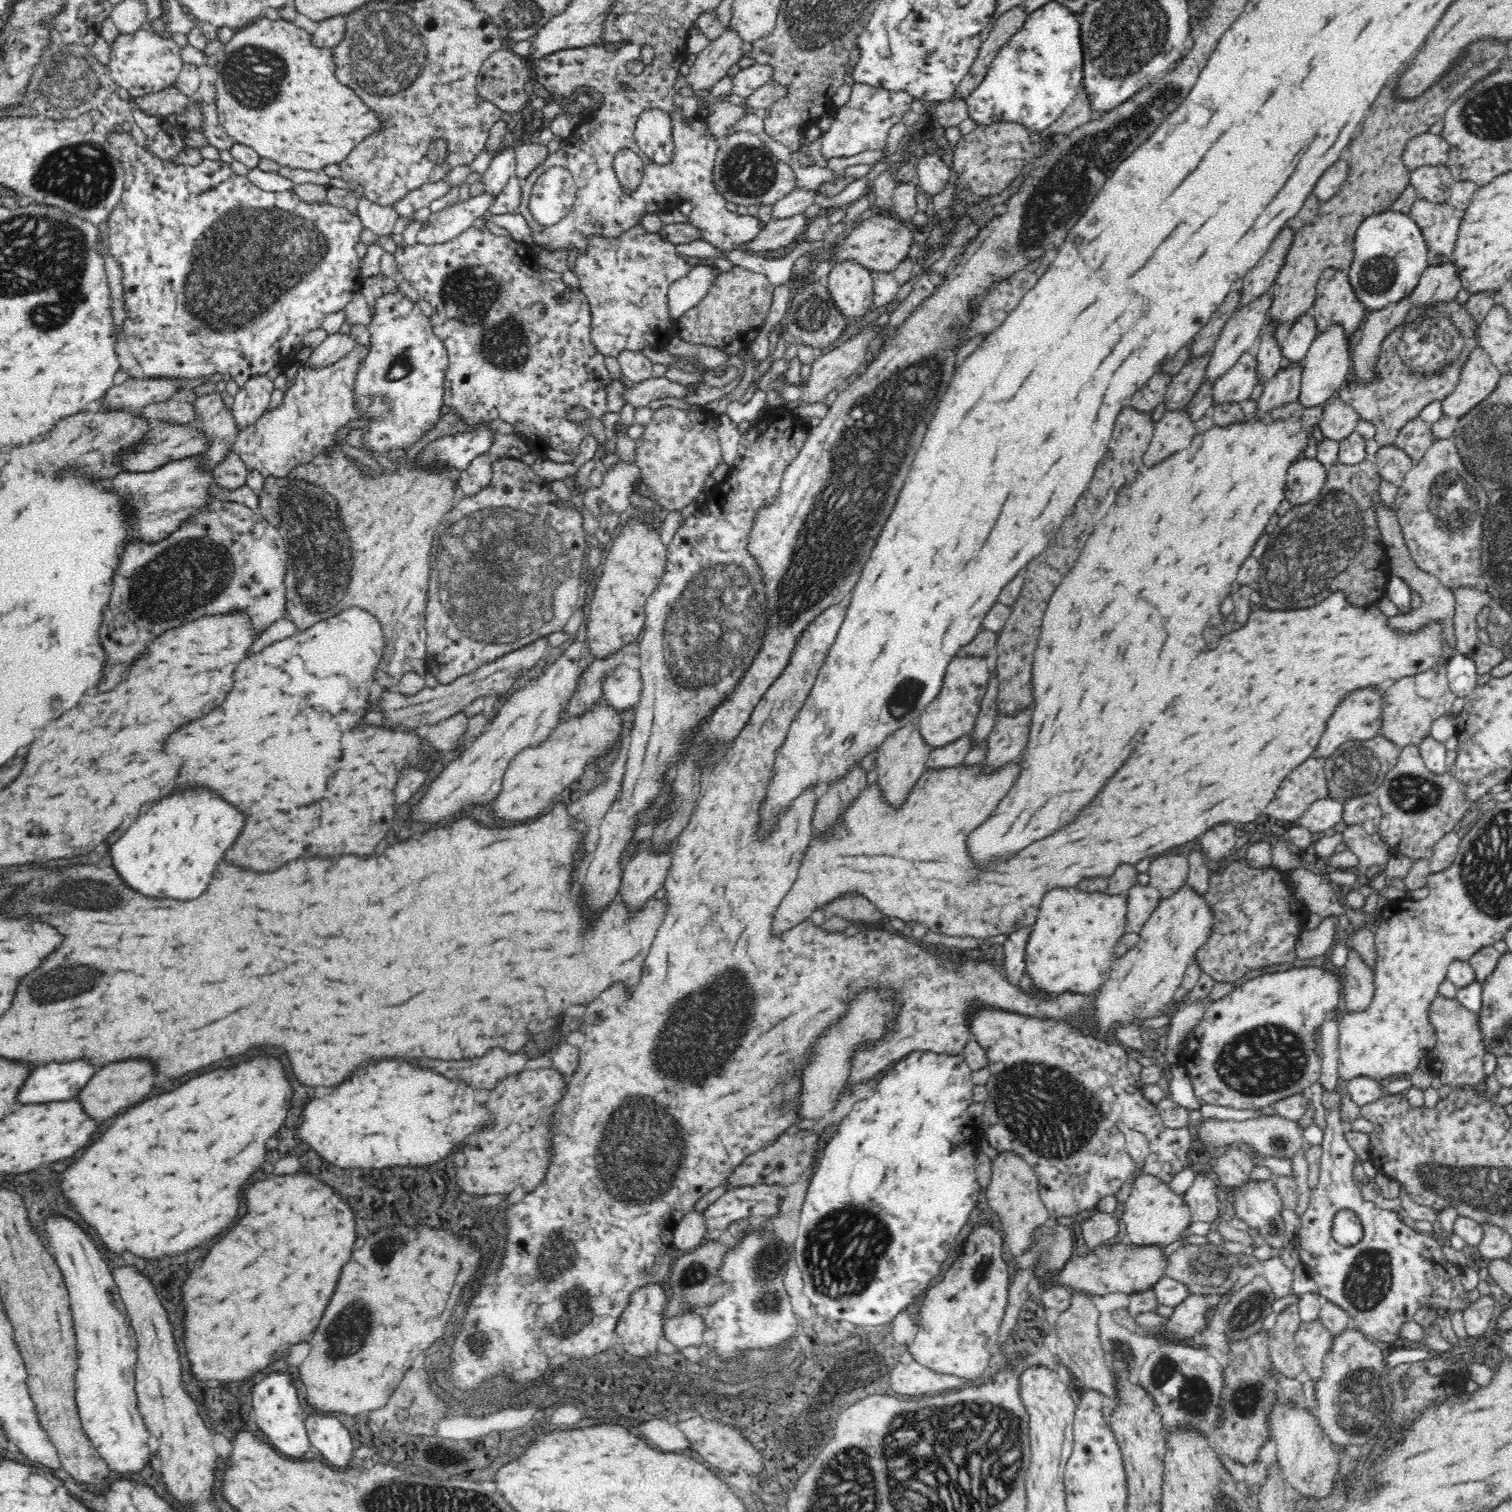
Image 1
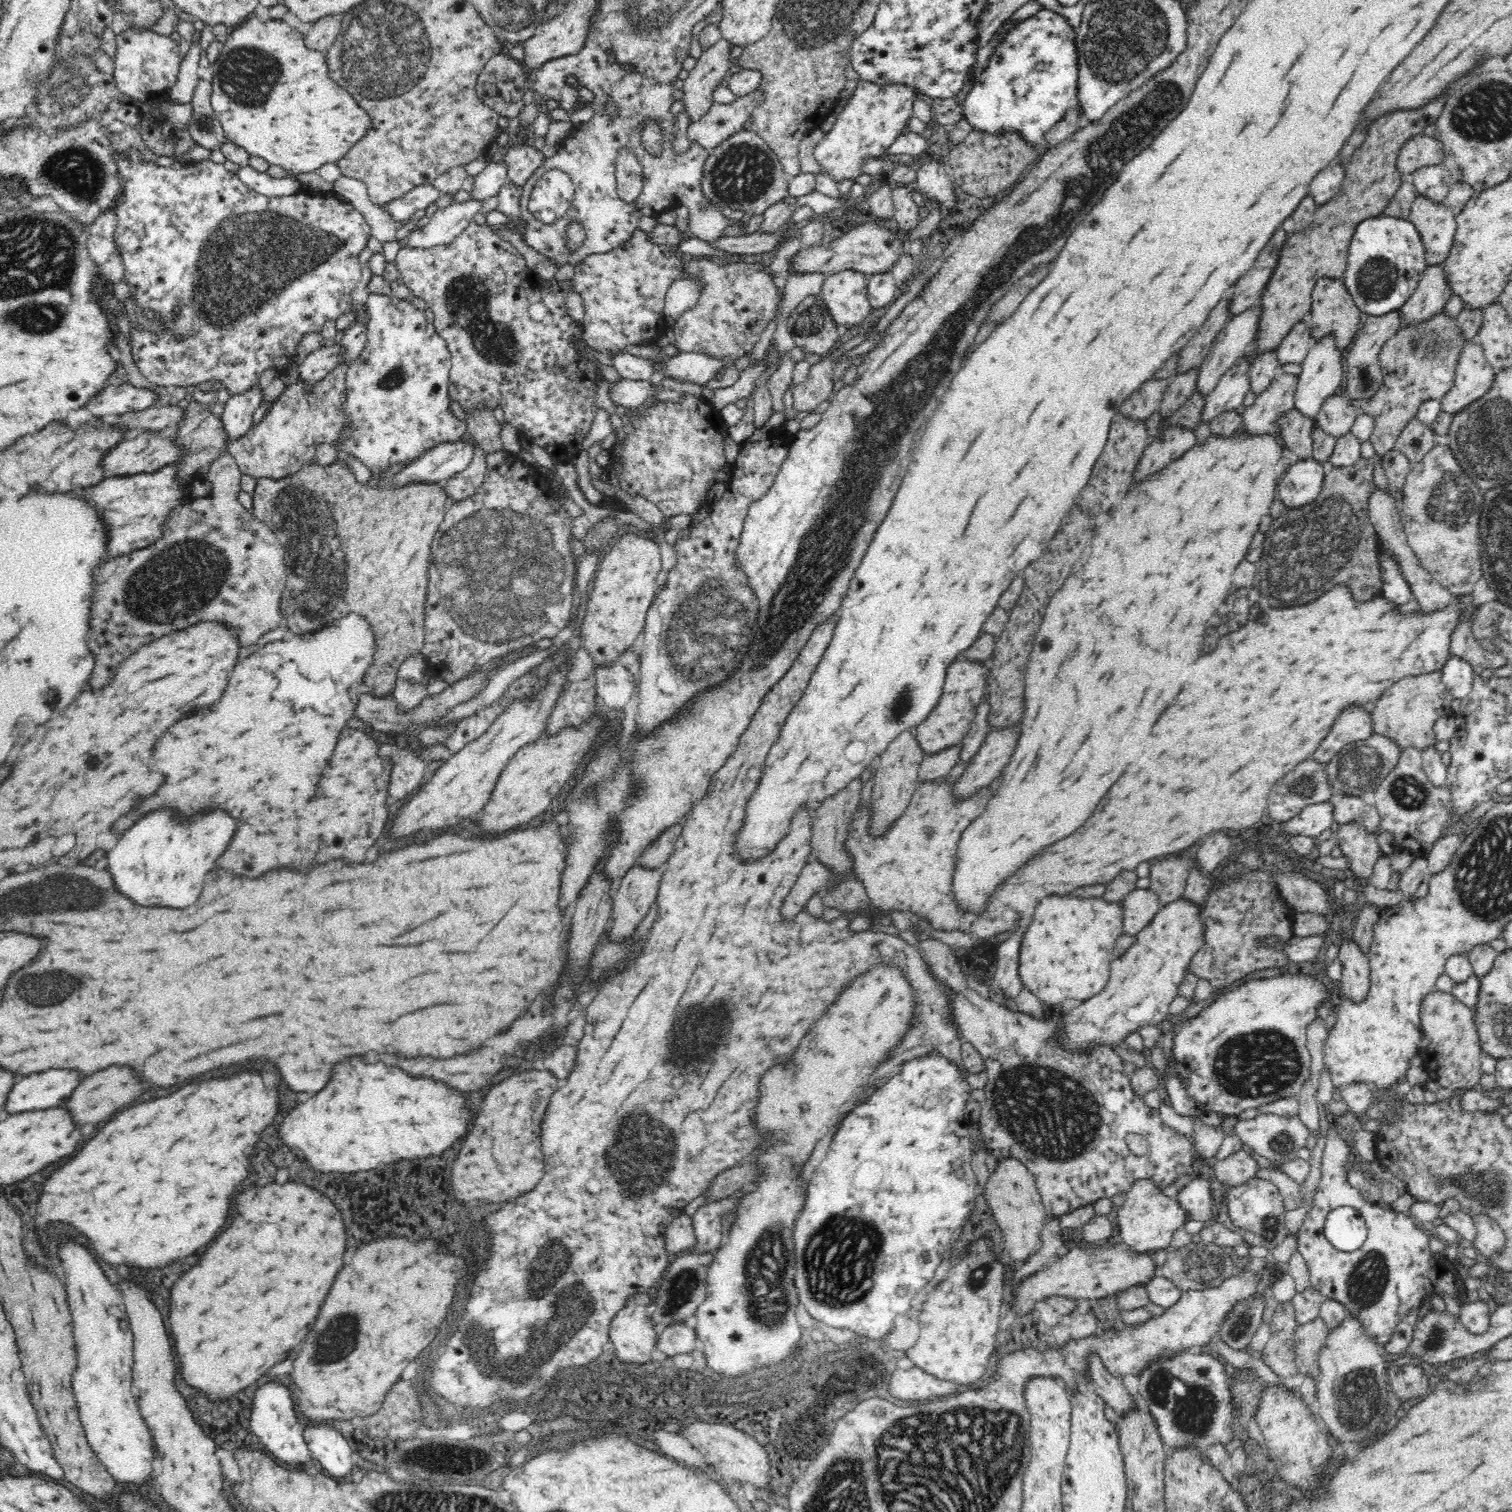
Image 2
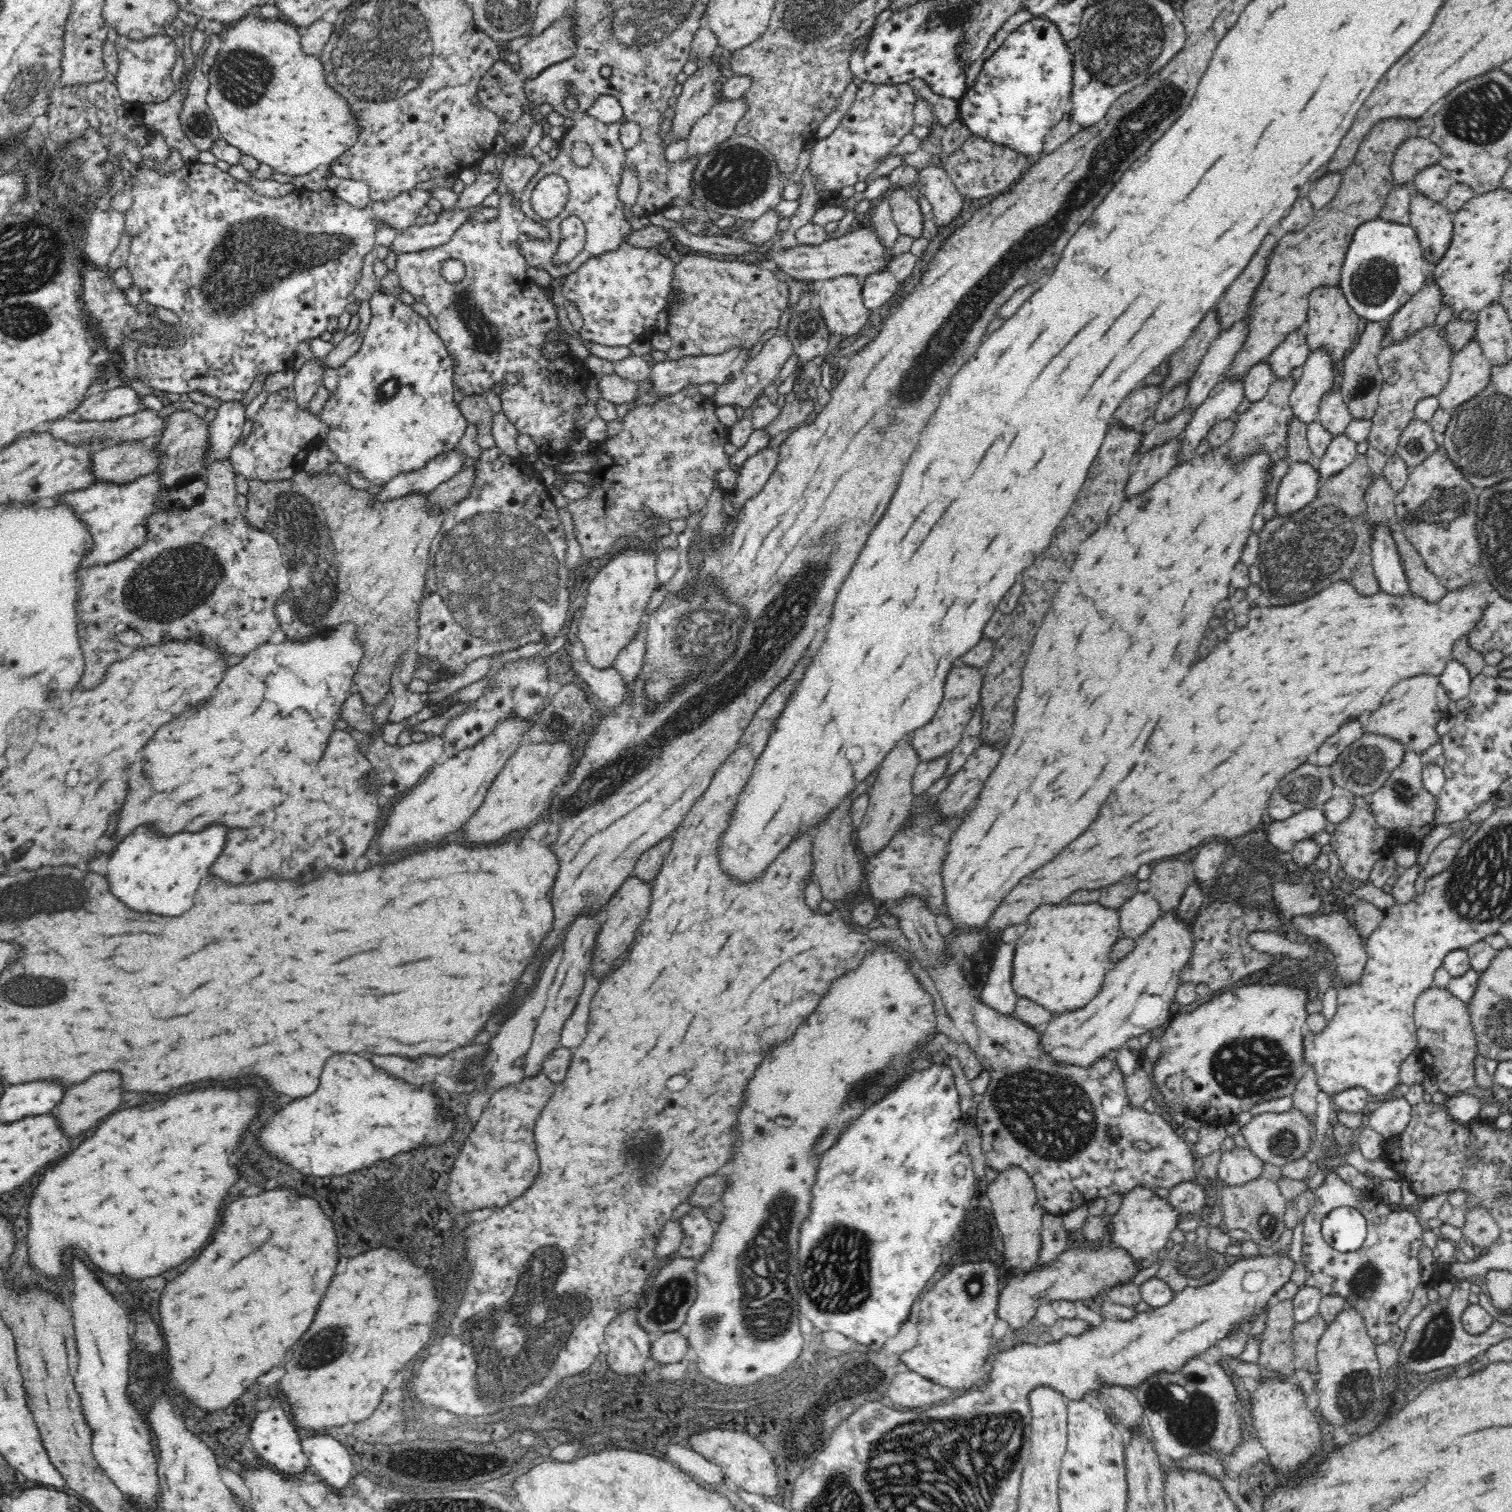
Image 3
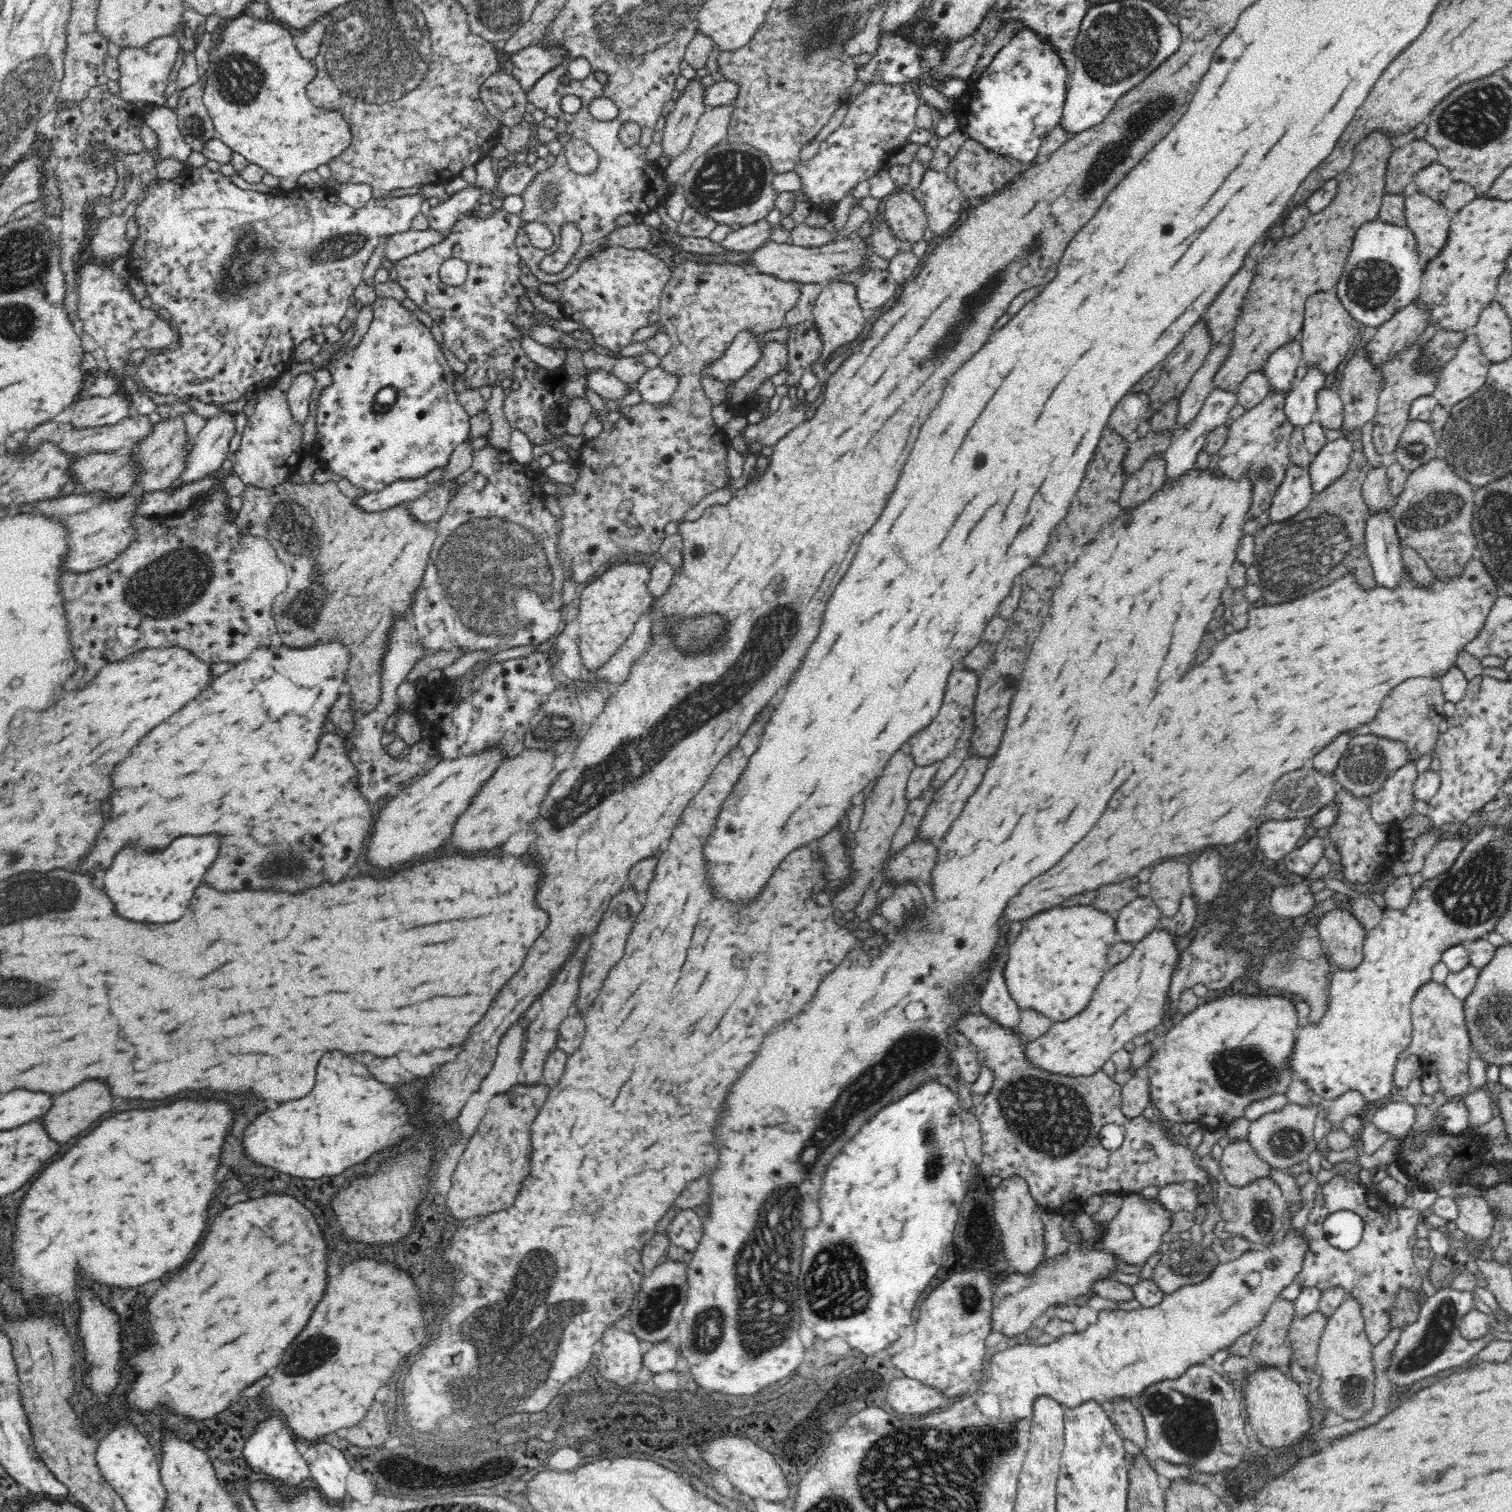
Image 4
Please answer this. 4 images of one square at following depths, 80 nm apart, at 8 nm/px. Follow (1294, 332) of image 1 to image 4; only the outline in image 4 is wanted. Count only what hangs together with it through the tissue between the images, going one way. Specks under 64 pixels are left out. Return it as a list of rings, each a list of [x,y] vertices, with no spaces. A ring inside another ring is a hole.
[[[1298,339],[1288,342],[1280,350],[1276,350],[1262,369],[1264,376],[1268,379],[1270,392],[1288,394],[1294,384],[1294,377],[1298,366],[1302,366],[1302,348]]]

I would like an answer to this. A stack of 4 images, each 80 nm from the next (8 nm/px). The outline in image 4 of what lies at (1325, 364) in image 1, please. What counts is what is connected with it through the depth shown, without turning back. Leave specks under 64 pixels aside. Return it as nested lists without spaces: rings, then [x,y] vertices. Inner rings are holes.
[[[1310,367],[1306,375],[1294,384],[1286,394],[1284,414],[1293,428],[1304,428],[1311,424],[1316,416],[1316,394],[1324,388],[1325,376],[1316,367]]]

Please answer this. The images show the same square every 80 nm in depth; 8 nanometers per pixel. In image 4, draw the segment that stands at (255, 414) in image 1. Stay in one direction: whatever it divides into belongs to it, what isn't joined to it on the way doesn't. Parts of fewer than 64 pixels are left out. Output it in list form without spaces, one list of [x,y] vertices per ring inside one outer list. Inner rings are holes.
[[[220,413],[205,423],[193,440],[191,450],[184,456],[184,470],[175,481],[178,487],[209,476],[229,458],[228,444],[234,436],[235,423],[231,414]]]

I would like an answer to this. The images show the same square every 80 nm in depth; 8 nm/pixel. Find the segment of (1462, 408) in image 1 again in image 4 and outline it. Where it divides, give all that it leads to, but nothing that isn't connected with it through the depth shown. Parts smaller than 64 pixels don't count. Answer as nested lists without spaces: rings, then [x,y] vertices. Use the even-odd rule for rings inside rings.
[[[1468,333],[1457,354],[1436,375],[1436,388],[1432,395],[1442,406],[1454,406],[1484,386],[1488,374],[1487,359],[1478,339]]]

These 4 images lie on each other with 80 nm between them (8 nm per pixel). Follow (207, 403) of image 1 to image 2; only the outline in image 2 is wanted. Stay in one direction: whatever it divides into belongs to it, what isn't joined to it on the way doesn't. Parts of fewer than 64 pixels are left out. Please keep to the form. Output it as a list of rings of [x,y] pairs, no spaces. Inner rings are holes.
[[[191,401],[187,408],[183,410],[181,426],[170,435],[176,449],[180,451],[180,460],[176,460],[174,465],[178,467],[176,477],[186,479],[188,477],[204,477],[210,464],[227,452],[226,433],[224,427],[220,425],[218,416],[212,416],[210,409],[205,403]]]

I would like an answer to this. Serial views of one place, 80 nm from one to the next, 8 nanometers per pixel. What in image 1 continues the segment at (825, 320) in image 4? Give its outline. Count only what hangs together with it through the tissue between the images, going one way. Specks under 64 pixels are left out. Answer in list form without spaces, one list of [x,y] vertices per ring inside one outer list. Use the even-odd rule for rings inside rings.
[[[854,261],[834,265],[825,286],[845,320],[862,317],[873,308],[871,272]]]

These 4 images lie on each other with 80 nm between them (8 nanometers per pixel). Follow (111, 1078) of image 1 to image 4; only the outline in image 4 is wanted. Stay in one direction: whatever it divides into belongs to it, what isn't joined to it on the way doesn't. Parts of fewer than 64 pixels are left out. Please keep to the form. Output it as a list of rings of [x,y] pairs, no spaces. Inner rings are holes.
[[[96,1080],[82,1082],[76,1088],[72,1088],[70,1092],[56,1096],[52,1100],[50,1110],[42,1116],[42,1124],[48,1132],[48,1136],[62,1144],[62,1142],[68,1142],[70,1138],[74,1138],[76,1134],[88,1130],[94,1124],[94,1120],[100,1120],[100,1116],[110,1110],[110,1104],[112,1104],[112,1096],[104,1082],[96,1082]]]

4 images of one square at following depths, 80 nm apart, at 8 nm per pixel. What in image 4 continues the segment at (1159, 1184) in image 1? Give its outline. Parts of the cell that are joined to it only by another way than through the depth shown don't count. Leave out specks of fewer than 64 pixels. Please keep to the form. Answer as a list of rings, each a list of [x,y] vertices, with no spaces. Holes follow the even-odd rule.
[[[1131,1193],[1120,1196],[1122,1204],[1117,1212],[1116,1216],[1106,1222],[1106,1234],[1101,1239],[1100,1245],[1096,1247],[1102,1247],[1104,1252],[1108,1252],[1115,1256],[1116,1259],[1128,1264],[1128,1266],[1142,1265],[1162,1244],[1162,1234],[1164,1232],[1170,1232],[1170,1224],[1172,1224],[1171,1211],[1165,1209],[1156,1201],[1156,1198],[1145,1198],[1141,1193]]]

